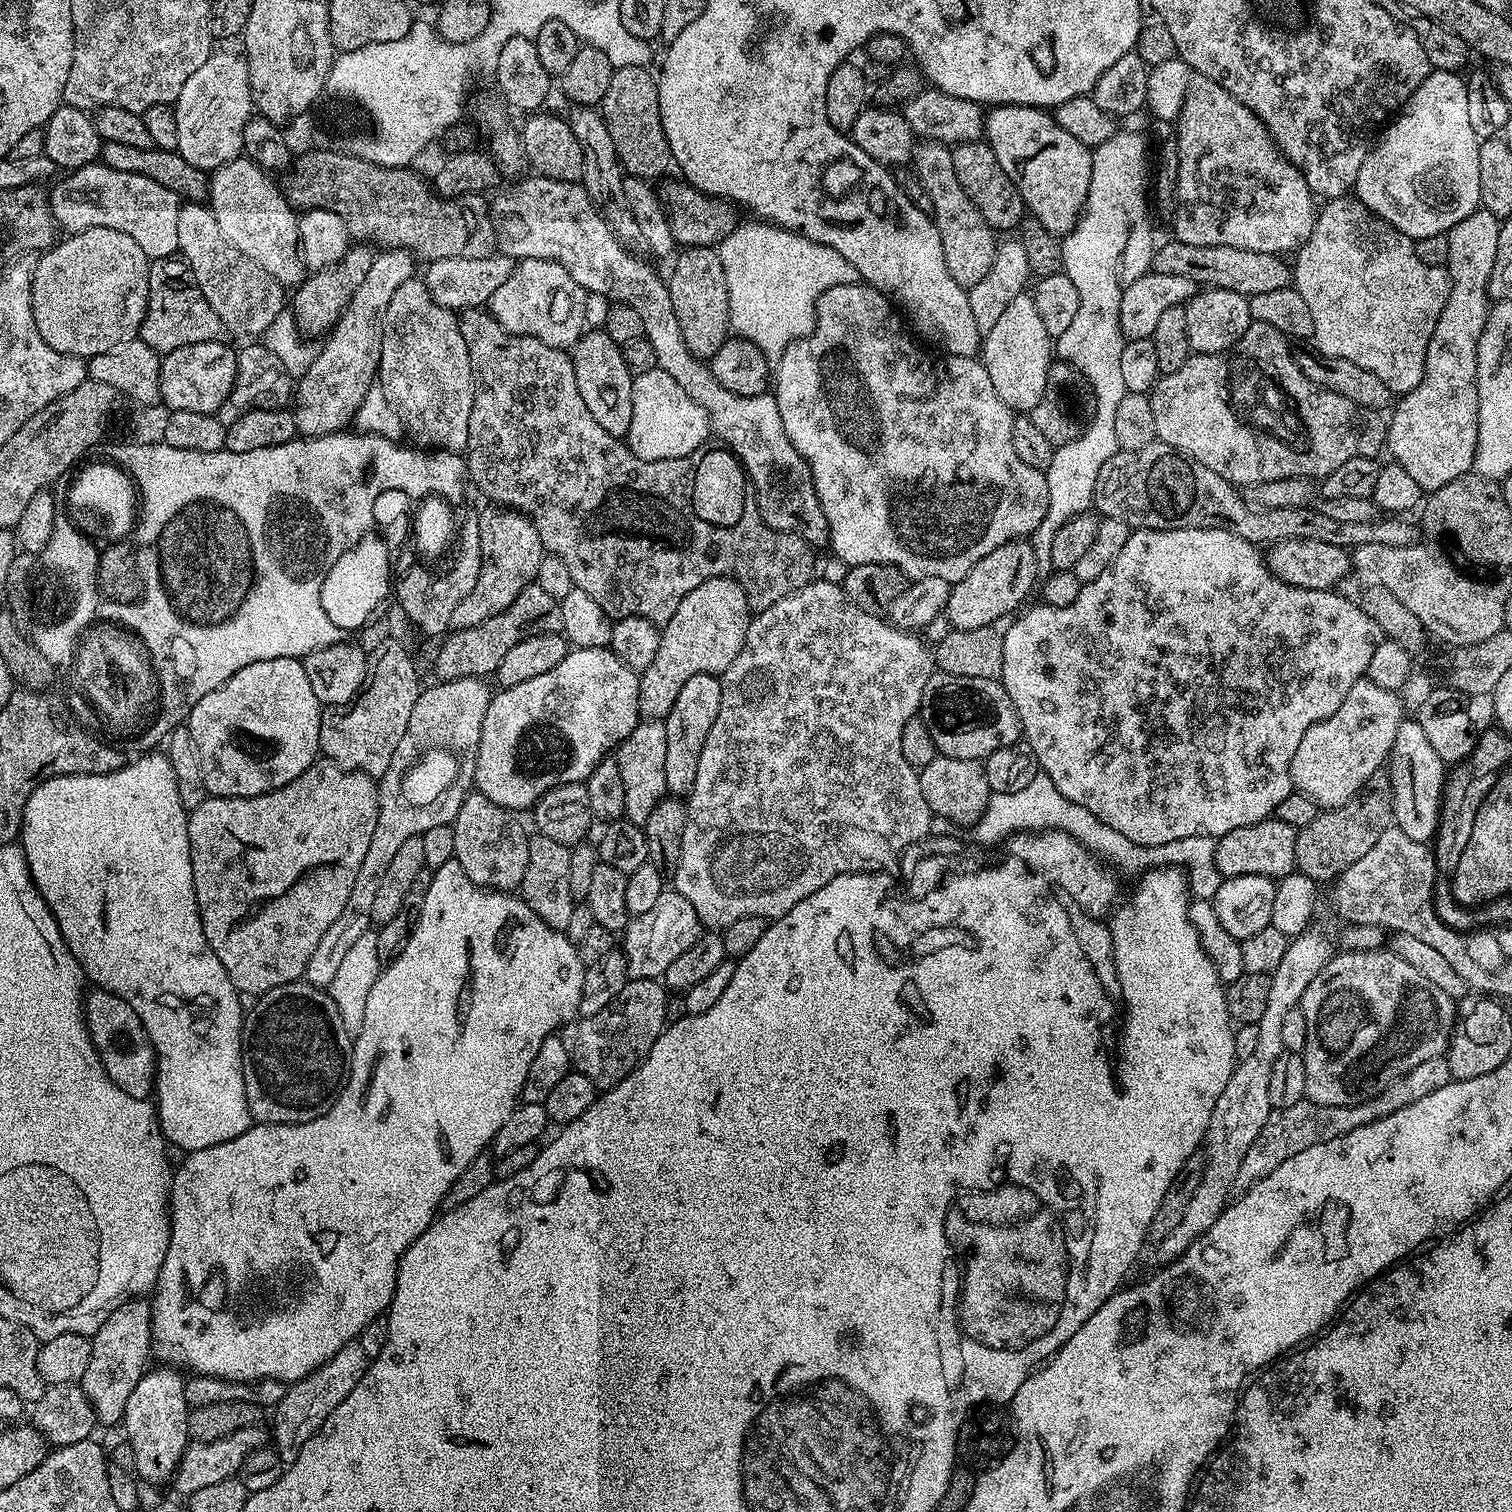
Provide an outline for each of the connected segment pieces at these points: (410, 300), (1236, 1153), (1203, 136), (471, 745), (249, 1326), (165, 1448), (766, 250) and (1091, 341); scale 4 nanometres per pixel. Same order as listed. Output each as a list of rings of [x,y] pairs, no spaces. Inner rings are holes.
[[[413,278],[402,282],[398,290],[394,290],[394,298],[390,298],[390,306],[386,306],[386,322],[384,323],[384,337],[382,338],[382,358],[380,359],[380,370],[378,373],[378,385],[386,398],[389,399],[390,406],[397,411],[404,426],[404,431],[408,436],[412,435],[417,445],[428,450],[447,450],[449,452],[463,453],[468,447],[468,431],[470,430],[470,410],[474,406],[476,397],[476,387],[472,381],[472,371],[470,370],[470,354],[466,350],[466,338],[462,338],[460,333],[460,321],[457,313],[450,308],[443,308],[434,302],[434,298],[429,294],[428,287],[423,279]]]
[[[1313,926],[1301,936],[1293,936],[1288,941],[1288,949],[1282,962],[1271,972],[1270,994],[1265,1012],[1258,1024],[1258,1043],[1250,1058],[1239,1061],[1230,1074],[1230,1082],[1226,1082],[1226,1090],[1218,1102],[1214,1102],[1214,1110],[1210,1114],[1210,1126],[1204,1135],[1202,1145],[1204,1156],[1204,1173],[1202,1182],[1198,1182],[1198,1190],[1194,1190],[1190,1202],[1186,1205],[1186,1214],[1182,1214],[1182,1222],[1166,1234],[1166,1238],[1155,1241],[1157,1265],[1171,1264],[1177,1256],[1185,1252],[1198,1237],[1208,1230],[1222,1215],[1230,1197],[1236,1188],[1238,1170],[1242,1166],[1242,1158],[1246,1158],[1246,1150],[1254,1146],[1254,1138],[1262,1134],[1262,1126],[1266,1126],[1268,1115],[1273,1112],[1270,1102],[1270,1070],[1274,1070],[1274,1062],[1284,1051],[1282,1046],[1282,1025],[1290,1010],[1300,1007],[1300,999],[1306,994],[1306,986],[1318,978],[1318,974],[1327,966],[1334,955],[1334,940],[1327,936],[1319,926]]]
[[[1193,75],[1186,94],[1182,123],[1179,125],[1178,131],[1180,161],[1178,162],[1176,208],[1170,220],[1173,230],[1176,231],[1173,232],[1175,239],[1190,242],[1190,246],[1238,246],[1238,250],[1262,250],[1262,254],[1292,254],[1308,241],[1316,225],[1317,197],[1310,190],[1303,174],[1280,153],[1279,146],[1272,141],[1272,135],[1266,130],[1262,121],[1249,108],[1242,106],[1242,102],[1238,102],[1238,98],[1234,98],[1234,94],[1226,94],[1226,90],[1222,90],[1222,86],[1218,86],[1218,82],[1210,82],[1210,78]]]
[[[467,676],[436,682],[433,688],[425,687],[421,691],[418,702],[411,710],[406,731],[395,747],[390,766],[377,783],[378,826],[374,826],[370,850],[366,850],[362,870],[358,870],[358,878],[354,878],[354,887],[350,889],[350,898],[346,898],[346,906],[342,906],[342,914],[334,918],[330,930],[322,934],[314,954],[310,954],[310,962],[303,974],[307,983],[327,989],[328,984],[334,982],[334,973],[338,971],[346,953],[354,947],[354,941],[373,927],[374,893],[386,875],[398,846],[406,842],[406,838],[423,836],[430,826],[451,824],[448,808],[452,808],[452,804],[461,804],[465,796],[473,791],[478,742],[482,738],[482,718],[486,718],[488,703],[494,695],[493,689],[488,689],[484,684],[487,683],[479,676]],[[456,746],[464,754],[464,764],[460,770]],[[448,758],[454,766],[452,776],[448,773]]]
[[[455,858],[434,869],[406,946],[400,955],[387,961],[366,998],[362,1034],[352,1042],[348,1083],[334,1106],[330,1106],[326,1114],[301,1124],[253,1123],[251,1128],[238,1134],[238,1138],[230,1138],[230,1142],[185,1155],[175,1169],[170,1197],[170,1246],[162,1254],[164,1261],[161,1264],[159,1261],[154,1276],[156,1297],[150,1300],[155,1359],[157,1356],[160,1359],[157,1361],[172,1366],[185,1364],[193,1373],[223,1380],[274,1378],[295,1382],[334,1358],[342,1346],[353,1343],[371,1320],[381,1319],[392,1306],[400,1259],[432,1225],[444,1196],[459,1175],[495,1141],[498,1130],[502,1130],[502,1122],[510,1118],[518,1103],[522,1082],[526,1082],[526,1070],[530,1070],[530,1062],[534,1062],[534,1054],[538,1054],[542,1042],[563,1024],[571,1025],[577,1019],[585,967],[577,945],[563,931],[546,926],[519,895],[479,888],[466,878],[466,870],[462,870]]]
[[[156,1366],[145,1371],[144,1377],[134,1386],[130,1402],[126,1402],[122,1429],[127,1442],[134,1450],[135,1475],[145,1484],[164,1484],[173,1479],[184,1451],[188,1449],[189,1407],[184,1397],[185,1377],[179,1376],[172,1366]]]
[[[767,222],[741,223],[718,245],[720,261],[726,270],[726,294],[730,306],[728,323],[737,336],[746,338],[766,354],[769,362],[782,358],[786,346],[809,336],[816,325],[816,304],[830,286],[857,283],[854,266],[830,246],[822,246],[801,232],[780,228]]]
[[[1118,130],[1114,135],[1106,142],[1102,142],[1097,148],[1091,149],[1092,153],[1092,177],[1090,178],[1090,190],[1088,191],[1088,197],[1084,203],[1084,211],[1080,213],[1080,221],[1076,223],[1071,232],[1062,240],[1062,258],[1064,259],[1063,271],[1068,273],[1070,282],[1074,282],[1074,286],[1078,289],[1078,315],[1074,317],[1074,322],[1070,325],[1070,330],[1066,338],[1061,339],[1059,343],[1055,345],[1054,352],[1057,357],[1063,363],[1073,364],[1080,373],[1084,375],[1084,379],[1090,389],[1091,395],[1094,397],[1094,407],[1090,412],[1090,419],[1084,428],[1084,433],[1080,435],[1074,442],[1069,444],[1061,444],[1052,453],[1052,461],[1050,466],[1044,472],[1044,477],[1048,483],[1048,516],[1042,518],[1042,522],[1036,527],[1036,531],[1032,533],[1030,537],[1030,543],[1034,554],[1036,555],[1037,565],[1048,566],[1050,565],[1050,546],[1054,542],[1054,534],[1058,534],[1058,530],[1070,522],[1070,518],[1074,518],[1078,514],[1089,511],[1093,507],[1092,499],[1094,498],[1094,486],[1098,482],[1098,470],[1102,470],[1102,466],[1106,461],[1118,451],[1116,447],[1116,439],[1114,438],[1114,417],[1118,406],[1122,403],[1124,397],[1124,383],[1122,382],[1122,350],[1126,343],[1126,337],[1124,331],[1120,328],[1120,311],[1122,310],[1122,294],[1131,286],[1134,282],[1138,282],[1138,278],[1148,275],[1150,271],[1150,265],[1152,263],[1152,254],[1154,251],[1154,243],[1152,244],[1152,224],[1148,221],[1148,206],[1150,210],[1150,150],[1148,154],[1148,148],[1144,145],[1144,136],[1140,132],[1124,132],[1124,130]]]

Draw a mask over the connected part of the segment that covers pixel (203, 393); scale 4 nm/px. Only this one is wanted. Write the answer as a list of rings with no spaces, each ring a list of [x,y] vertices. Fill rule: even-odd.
[[[220,340],[198,342],[167,353],[160,362],[160,398],[165,409],[215,412],[230,394],[236,377],[237,349],[227,348]]]

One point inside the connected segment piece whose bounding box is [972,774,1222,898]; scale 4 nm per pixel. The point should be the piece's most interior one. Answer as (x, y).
(1040, 807)

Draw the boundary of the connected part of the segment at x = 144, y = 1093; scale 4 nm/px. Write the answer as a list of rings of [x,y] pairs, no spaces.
[[[99,990],[89,991],[83,1005],[84,1025],[114,1086],[118,1086],[118,1090],[126,1090],[130,1098],[149,1099],[156,1086],[156,1052],[148,1041],[138,1014],[134,1014],[132,1007],[122,998]]]

